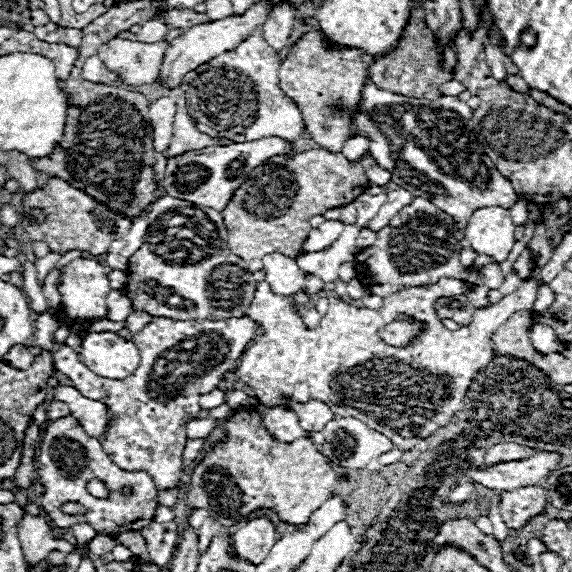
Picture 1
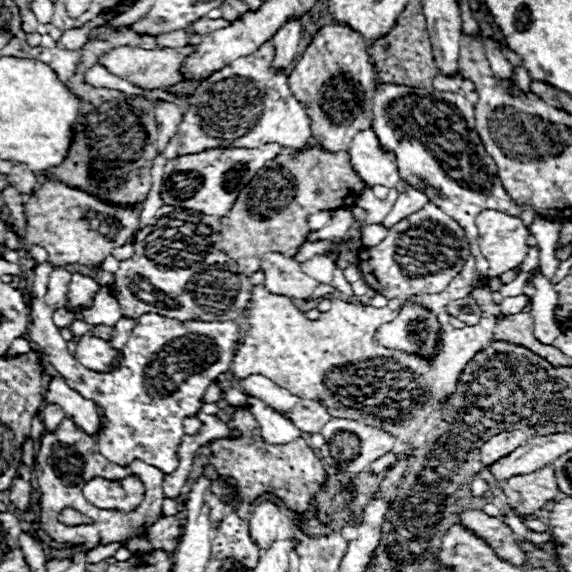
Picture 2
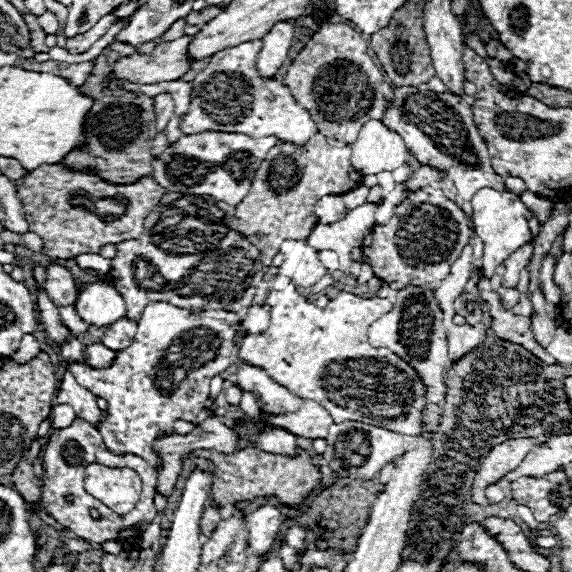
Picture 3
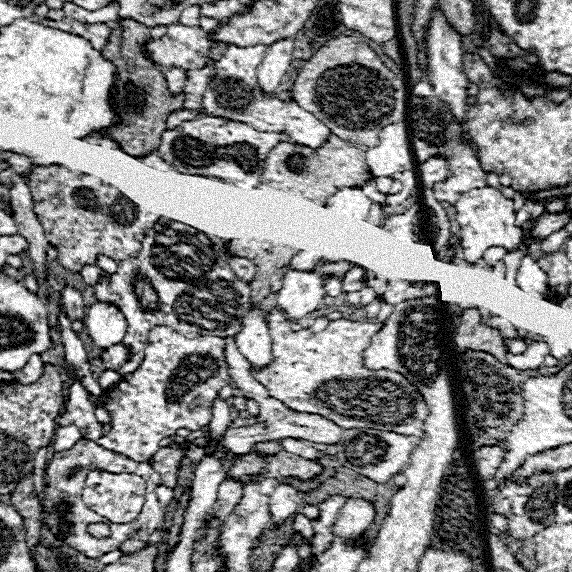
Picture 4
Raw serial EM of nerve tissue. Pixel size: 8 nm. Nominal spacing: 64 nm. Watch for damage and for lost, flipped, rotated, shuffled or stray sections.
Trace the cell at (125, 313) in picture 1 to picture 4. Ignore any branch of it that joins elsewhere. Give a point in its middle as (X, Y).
(106, 325)

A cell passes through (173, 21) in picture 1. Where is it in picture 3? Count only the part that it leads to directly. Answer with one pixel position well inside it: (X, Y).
(201, 17)

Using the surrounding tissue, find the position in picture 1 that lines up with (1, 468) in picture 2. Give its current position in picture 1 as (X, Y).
(4, 460)

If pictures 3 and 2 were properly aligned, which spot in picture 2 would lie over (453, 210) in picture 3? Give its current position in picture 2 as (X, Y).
(455, 228)

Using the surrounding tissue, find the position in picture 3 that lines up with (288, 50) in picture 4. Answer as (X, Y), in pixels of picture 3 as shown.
(284, 40)

